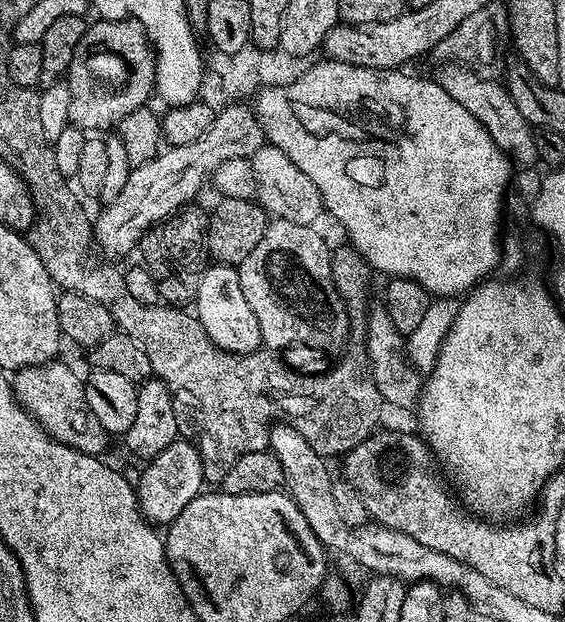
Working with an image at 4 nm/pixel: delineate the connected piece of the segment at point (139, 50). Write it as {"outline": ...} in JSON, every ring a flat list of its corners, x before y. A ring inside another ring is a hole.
{"outline":[[98,19,86,28,64,82,72,93,71,124,85,133,106,133,138,107,151,102,154,90,154,49,135,19]]}

